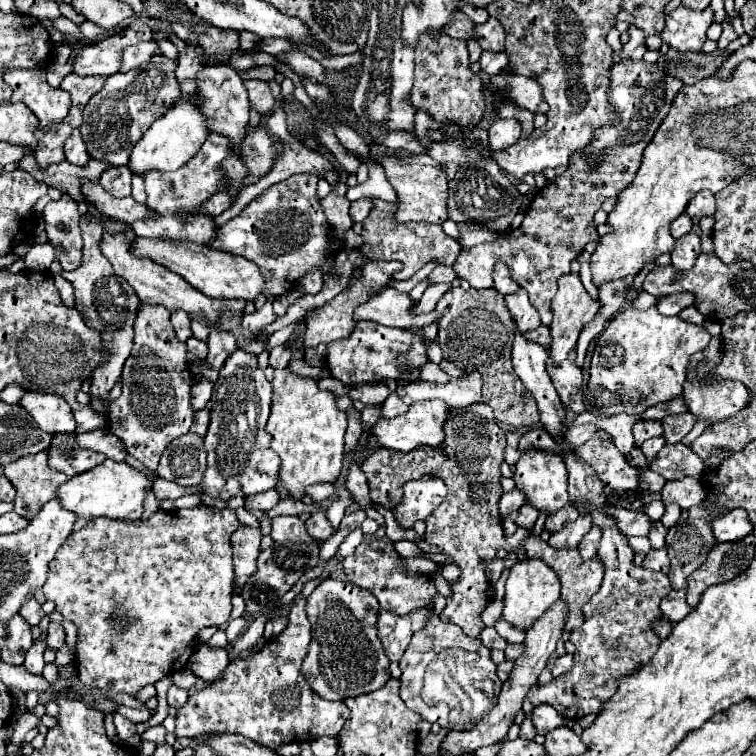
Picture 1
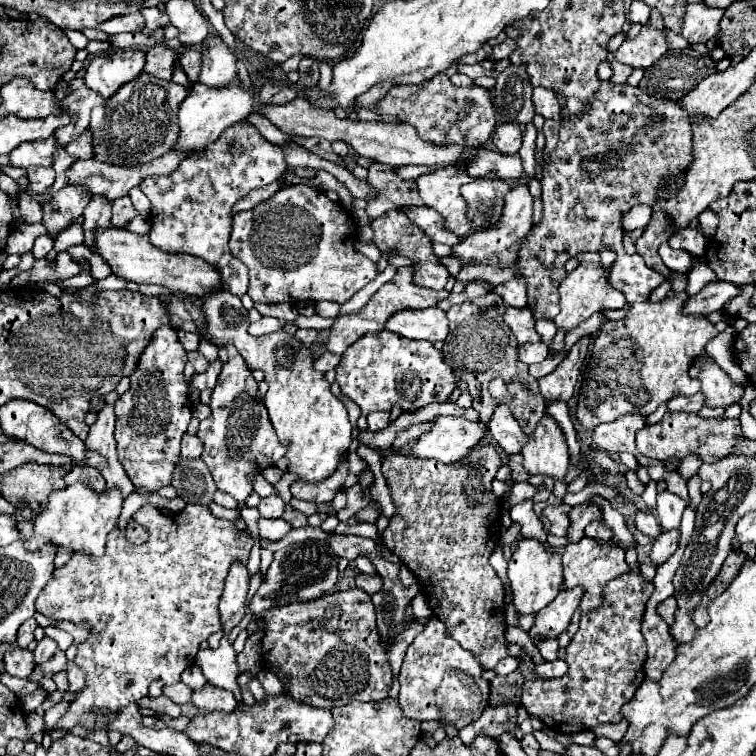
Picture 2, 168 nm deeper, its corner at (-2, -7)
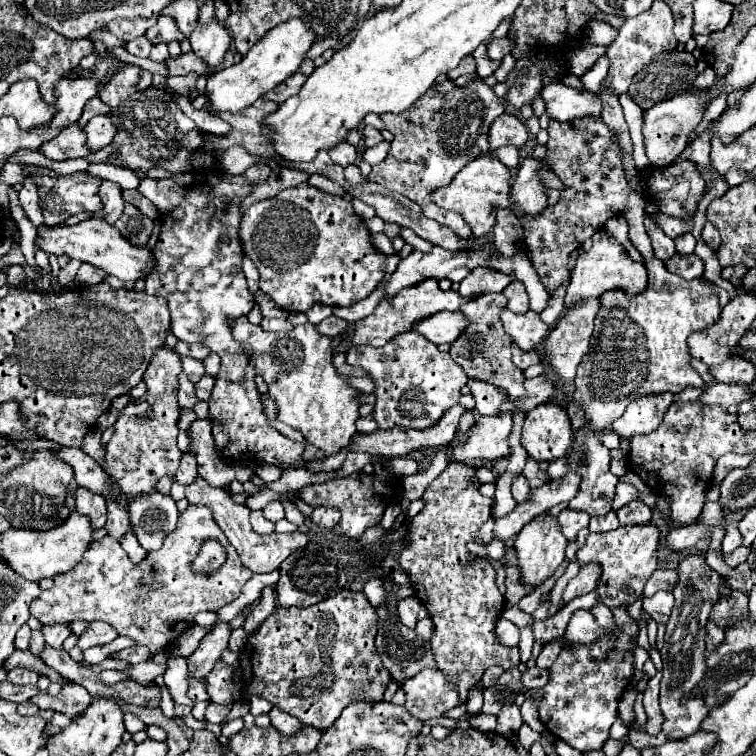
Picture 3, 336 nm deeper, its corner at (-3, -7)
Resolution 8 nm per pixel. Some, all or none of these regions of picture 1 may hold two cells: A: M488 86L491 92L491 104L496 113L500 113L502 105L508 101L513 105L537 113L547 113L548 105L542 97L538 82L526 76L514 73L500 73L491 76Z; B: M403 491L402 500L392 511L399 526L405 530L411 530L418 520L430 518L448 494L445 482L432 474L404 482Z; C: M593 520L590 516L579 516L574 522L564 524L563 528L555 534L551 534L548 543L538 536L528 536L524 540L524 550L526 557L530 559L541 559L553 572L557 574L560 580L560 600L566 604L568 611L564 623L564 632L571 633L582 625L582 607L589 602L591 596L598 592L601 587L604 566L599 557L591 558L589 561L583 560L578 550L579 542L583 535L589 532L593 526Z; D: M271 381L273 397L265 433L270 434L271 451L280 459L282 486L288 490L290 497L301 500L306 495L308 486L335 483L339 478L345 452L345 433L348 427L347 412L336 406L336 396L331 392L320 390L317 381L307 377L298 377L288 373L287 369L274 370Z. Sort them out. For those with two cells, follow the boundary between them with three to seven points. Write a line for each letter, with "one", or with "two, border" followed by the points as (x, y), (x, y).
A: one
B: one
C: two, border (547, 543), (554, 549), (577, 549)
D: one

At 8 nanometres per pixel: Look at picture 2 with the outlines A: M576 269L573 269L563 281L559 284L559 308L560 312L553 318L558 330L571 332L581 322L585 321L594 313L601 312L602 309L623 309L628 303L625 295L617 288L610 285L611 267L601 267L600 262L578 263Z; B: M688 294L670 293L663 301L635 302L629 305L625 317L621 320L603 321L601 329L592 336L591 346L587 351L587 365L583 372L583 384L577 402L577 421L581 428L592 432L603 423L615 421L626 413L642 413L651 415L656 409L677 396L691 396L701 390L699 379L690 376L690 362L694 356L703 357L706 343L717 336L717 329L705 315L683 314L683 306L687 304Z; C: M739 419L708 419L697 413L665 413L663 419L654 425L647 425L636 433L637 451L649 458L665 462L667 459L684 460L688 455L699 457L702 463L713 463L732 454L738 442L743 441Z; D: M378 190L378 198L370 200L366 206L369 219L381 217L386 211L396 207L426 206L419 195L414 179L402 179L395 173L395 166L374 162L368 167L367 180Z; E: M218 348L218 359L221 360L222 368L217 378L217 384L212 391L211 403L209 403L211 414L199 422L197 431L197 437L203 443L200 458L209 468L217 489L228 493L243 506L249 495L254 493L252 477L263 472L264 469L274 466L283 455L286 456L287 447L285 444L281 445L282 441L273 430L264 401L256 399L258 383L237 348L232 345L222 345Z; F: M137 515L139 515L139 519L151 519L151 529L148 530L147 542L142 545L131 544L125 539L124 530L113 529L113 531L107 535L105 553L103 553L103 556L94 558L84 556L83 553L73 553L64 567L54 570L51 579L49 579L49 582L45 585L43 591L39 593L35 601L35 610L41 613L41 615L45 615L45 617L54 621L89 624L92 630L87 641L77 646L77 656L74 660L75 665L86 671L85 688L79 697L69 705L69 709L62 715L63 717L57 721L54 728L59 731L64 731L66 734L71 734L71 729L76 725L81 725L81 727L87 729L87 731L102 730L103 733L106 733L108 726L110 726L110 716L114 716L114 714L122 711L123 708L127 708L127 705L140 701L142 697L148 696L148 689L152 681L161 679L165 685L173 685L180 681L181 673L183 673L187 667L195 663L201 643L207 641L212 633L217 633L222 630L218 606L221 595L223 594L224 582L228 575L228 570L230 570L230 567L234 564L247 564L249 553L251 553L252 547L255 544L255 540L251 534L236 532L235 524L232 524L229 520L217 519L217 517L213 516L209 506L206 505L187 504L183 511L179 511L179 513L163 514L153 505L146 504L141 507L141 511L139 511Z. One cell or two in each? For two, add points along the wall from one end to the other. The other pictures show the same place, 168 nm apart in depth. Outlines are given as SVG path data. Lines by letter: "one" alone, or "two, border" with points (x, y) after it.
A: one
B: one
C: one
D: one
E: one
F: one

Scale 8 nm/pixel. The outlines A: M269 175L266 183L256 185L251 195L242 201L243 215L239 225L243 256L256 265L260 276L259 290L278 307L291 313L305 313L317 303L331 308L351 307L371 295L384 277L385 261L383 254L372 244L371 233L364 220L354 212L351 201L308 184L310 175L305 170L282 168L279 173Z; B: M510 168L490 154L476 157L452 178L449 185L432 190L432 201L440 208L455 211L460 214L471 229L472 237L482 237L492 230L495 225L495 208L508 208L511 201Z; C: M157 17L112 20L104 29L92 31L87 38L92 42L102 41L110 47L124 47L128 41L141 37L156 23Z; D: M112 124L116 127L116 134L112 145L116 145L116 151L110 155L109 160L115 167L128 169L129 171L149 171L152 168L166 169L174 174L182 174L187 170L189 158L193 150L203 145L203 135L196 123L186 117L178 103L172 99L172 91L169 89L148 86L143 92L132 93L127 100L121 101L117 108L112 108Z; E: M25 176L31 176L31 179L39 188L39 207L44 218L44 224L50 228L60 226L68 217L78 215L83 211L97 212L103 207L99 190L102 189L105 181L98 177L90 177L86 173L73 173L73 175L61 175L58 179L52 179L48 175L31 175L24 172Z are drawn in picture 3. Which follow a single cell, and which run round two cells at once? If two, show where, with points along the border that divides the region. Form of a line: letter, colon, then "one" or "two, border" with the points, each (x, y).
A: two, border (307, 182), (298, 184), (295, 187), (284, 188), (274, 196), (253, 203), (243, 212)
B: one
C: two, border (104, 29), (115, 34), (125, 43)
D: one
E: one

